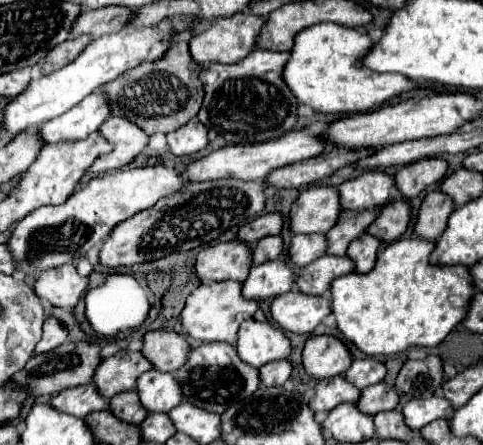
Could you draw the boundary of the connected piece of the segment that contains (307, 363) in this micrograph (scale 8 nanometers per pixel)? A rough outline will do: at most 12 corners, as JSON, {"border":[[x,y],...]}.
{"border":[[311,336],[303,366],[315,378],[351,366],[349,348],[335,336]]}

